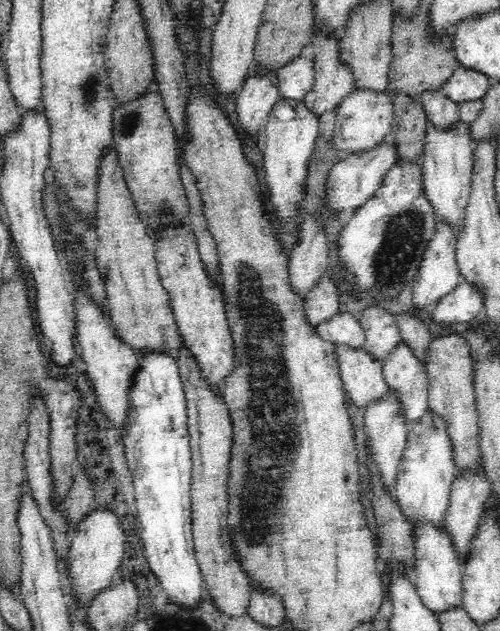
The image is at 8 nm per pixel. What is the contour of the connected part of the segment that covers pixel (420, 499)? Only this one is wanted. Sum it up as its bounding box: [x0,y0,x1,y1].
[392,411,460,531]

